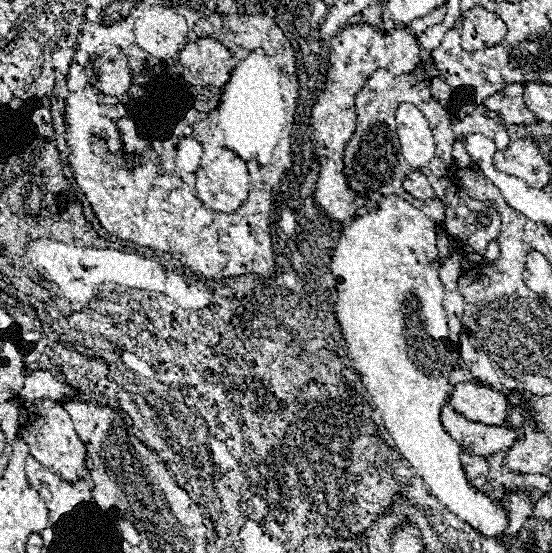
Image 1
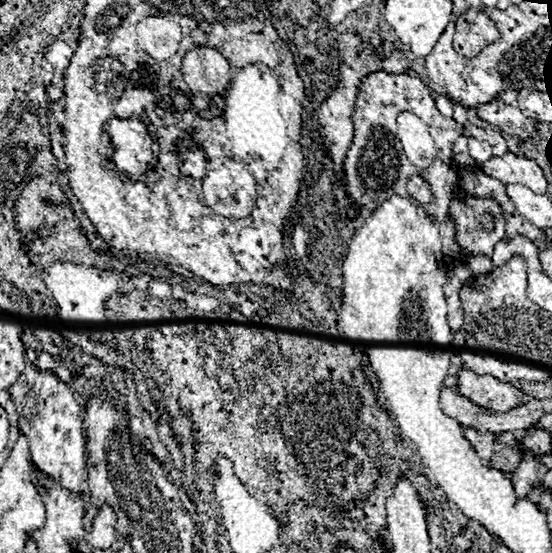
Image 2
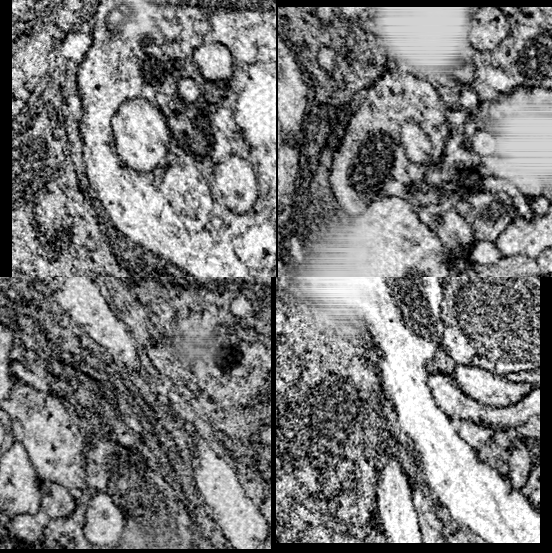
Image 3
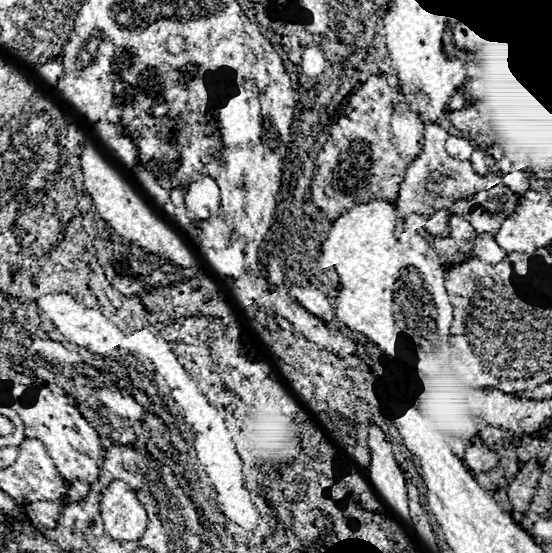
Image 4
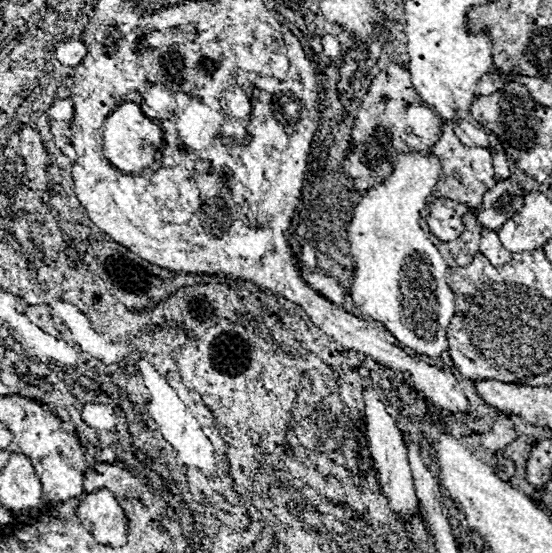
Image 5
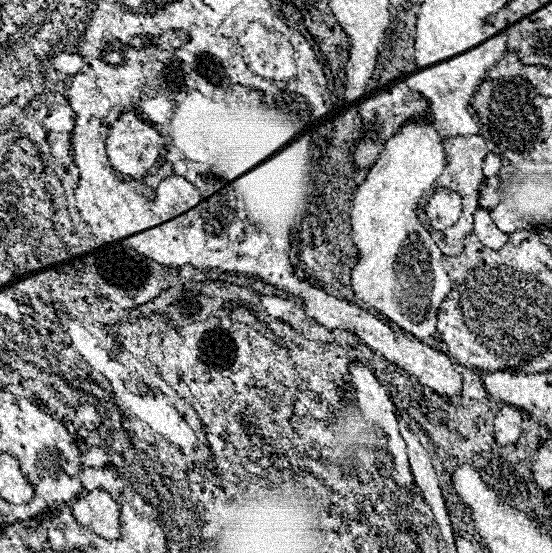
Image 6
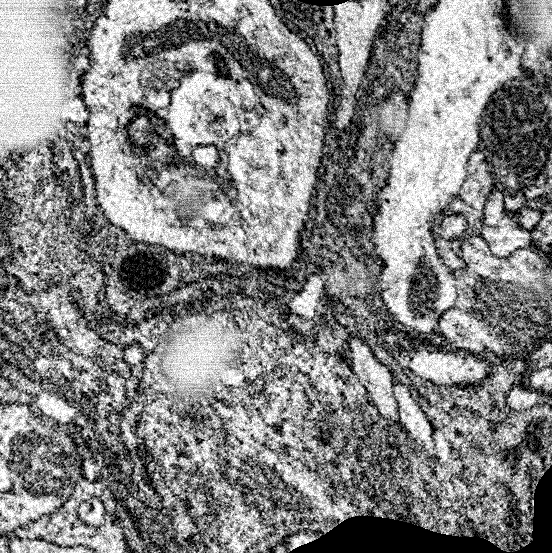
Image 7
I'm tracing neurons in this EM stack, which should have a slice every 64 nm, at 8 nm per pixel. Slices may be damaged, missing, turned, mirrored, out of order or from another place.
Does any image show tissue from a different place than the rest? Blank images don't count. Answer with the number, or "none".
none

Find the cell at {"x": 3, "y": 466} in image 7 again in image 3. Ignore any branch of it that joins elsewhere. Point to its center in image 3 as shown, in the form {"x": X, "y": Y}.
{"x": 13, "y": 490}

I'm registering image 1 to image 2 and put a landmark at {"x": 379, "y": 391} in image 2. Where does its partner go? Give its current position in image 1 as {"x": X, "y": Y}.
{"x": 378, "y": 407}

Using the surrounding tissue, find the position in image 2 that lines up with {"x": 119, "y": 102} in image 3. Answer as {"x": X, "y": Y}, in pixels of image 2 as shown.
{"x": 106, "y": 110}

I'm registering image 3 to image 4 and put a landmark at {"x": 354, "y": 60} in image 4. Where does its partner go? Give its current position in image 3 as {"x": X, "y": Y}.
{"x": 373, "y": 56}

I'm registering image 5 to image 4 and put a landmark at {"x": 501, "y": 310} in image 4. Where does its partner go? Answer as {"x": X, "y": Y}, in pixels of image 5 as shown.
{"x": 499, "y": 310}

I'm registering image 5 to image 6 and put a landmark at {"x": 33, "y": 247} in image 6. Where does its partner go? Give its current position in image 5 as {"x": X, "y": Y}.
{"x": 31, "y": 233}

